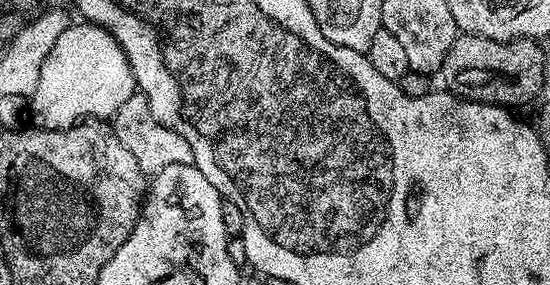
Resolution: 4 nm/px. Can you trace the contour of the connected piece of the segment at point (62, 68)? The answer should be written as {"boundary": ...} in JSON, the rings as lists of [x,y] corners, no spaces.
{"boundary":[[[81,21],[80,26],[70,24],[66,28],[66,32],[62,32],[62,36],[58,36],[54,48],[50,48],[50,56],[46,56],[46,60],[42,64],[42,72],[38,76],[38,84],[34,88],[34,92],[30,96],[30,118],[32,114],[31,125],[41,130],[68,130],[81,120],[108,120],[115,114],[116,110],[126,104],[126,100],[130,100],[130,96],[137,93],[136,81],[132,75],[132,69],[128,63],[127,56],[122,52],[122,48],[114,40],[114,36],[108,30],[103,30],[101,26],[93,26],[92,23]]]}

